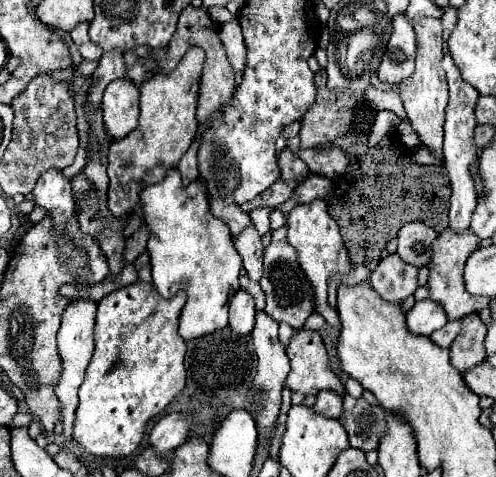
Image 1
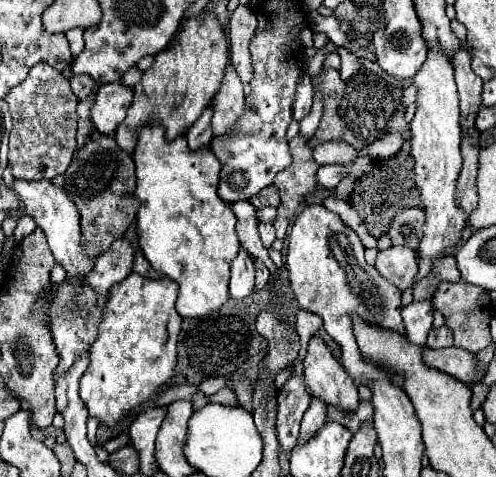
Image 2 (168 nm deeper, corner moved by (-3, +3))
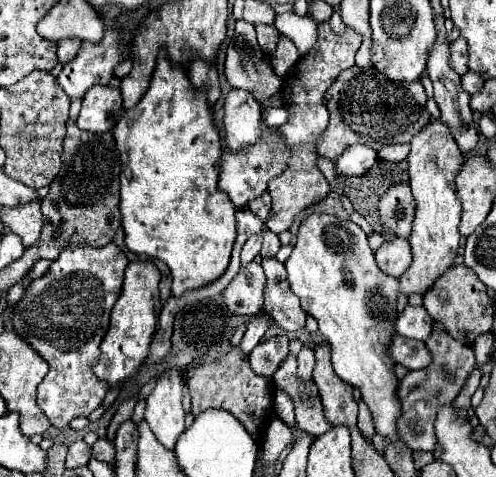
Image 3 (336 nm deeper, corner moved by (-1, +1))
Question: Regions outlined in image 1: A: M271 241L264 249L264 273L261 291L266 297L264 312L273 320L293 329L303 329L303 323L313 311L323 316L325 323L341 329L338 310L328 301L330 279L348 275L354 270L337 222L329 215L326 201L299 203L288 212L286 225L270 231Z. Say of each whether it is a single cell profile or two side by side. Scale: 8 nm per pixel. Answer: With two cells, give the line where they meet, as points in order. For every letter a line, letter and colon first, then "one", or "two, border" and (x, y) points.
A: two, border (286, 224), (286, 240), (293, 248), (297, 265), (308, 281), (314, 310)

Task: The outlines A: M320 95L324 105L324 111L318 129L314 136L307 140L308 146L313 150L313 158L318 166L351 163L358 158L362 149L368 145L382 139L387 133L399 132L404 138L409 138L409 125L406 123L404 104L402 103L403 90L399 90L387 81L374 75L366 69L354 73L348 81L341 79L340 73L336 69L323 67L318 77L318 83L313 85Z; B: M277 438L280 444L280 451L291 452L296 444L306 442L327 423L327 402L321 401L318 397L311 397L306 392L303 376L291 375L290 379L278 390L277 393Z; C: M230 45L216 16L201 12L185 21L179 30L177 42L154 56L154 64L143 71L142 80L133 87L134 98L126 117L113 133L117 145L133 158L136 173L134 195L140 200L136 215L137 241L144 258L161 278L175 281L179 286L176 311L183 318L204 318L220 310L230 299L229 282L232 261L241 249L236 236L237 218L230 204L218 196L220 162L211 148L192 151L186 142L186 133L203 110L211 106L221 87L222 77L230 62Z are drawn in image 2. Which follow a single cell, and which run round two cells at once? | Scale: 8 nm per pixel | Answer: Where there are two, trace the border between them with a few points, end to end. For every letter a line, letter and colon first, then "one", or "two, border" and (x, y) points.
A: two, border (313, 150), (320, 142), (339, 139), (348, 142), (359, 151)
B: two, border (311, 397), (309, 405), (302, 413), (297, 443)
C: two, border (184, 136), (166, 139), (164, 130), (158, 124), (146, 124), (139, 130), (131, 155)

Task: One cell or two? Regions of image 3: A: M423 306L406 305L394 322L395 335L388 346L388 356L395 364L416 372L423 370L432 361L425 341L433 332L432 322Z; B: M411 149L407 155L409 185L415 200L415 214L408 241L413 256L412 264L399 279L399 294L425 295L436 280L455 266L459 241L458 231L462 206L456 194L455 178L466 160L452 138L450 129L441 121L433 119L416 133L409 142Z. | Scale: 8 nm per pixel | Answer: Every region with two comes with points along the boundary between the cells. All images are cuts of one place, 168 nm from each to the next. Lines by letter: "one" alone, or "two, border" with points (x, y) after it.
A: two, border (395, 334), (410, 338), (424, 342)
B: one

